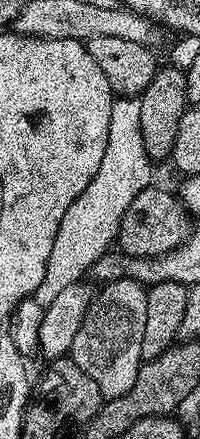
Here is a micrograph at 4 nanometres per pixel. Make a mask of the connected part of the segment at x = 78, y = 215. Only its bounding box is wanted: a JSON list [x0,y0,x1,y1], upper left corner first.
[34,97,153,306]

